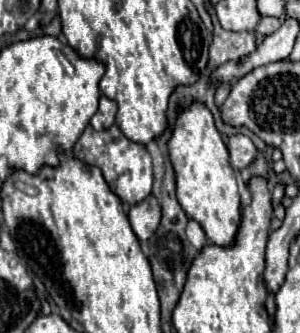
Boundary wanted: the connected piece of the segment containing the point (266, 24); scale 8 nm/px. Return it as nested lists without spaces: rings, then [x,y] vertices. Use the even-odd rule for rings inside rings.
[[[261,18],[259,24],[257,24],[257,28],[255,28],[255,32],[267,36],[267,34],[273,34],[277,30],[277,26],[281,26],[279,18]]]

